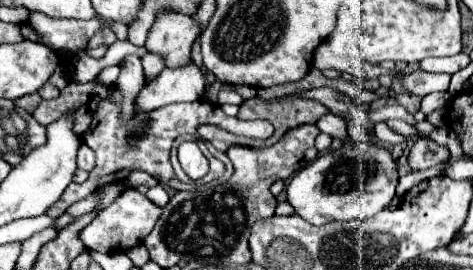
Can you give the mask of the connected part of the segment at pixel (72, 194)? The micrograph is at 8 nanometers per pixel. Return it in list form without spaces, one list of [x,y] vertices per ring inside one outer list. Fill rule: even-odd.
[[[116,90],[116,96],[110,96],[108,100],[104,100],[100,104],[98,112],[94,114],[90,130],[84,132],[86,144],[96,154],[96,166],[94,166],[94,170],[90,172],[90,178],[84,184],[74,184],[72,182],[64,190],[62,198],[48,210],[48,216],[52,216],[52,218],[62,216],[74,202],[86,198],[92,190],[96,190],[96,188],[100,188],[104,184],[112,184],[112,182],[120,184],[134,170],[148,172],[150,176],[154,176],[156,180],[160,180],[162,184],[174,188],[174,190],[188,190],[188,184],[182,184],[174,176],[174,170],[170,166],[170,148],[172,148],[172,142],[178,136],[182,136],[182,134],[194,135],[198,130],[198,126],[202,126],[202,124],[214,124],[214,126],[220,126],[222,130],[230,130],[232,134],[246,136],[246,138],[258,138],[258,140],[266,140],[266,138],[270,138],[274,134],[272,124],[268,124],[266,120],[242,122],[238,118],[226,116],[220,110],[220,106],[210,104],[210,102],[202,102],[202,100],[186,102],[186,104],[168,104],[164,108],[158,108],[156,112],[150,112],[148,116],[136,114],[126,126],[122,126],[120,118],[118,118],[120,106],[122,106],[122,92],[120,90]]]

